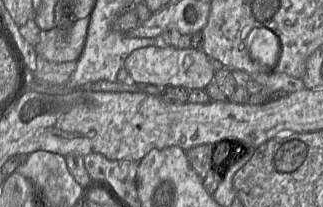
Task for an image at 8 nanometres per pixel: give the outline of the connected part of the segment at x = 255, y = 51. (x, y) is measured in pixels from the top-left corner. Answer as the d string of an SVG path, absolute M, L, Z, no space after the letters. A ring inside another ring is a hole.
M255 28L247 38L250 57L268 67L274 67L280 57L281 45L278 36L268 28Z

